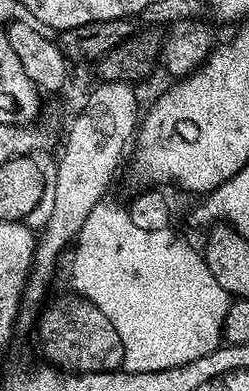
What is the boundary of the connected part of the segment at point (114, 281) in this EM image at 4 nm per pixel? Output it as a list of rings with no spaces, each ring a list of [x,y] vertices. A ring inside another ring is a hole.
[[[104,198],[89,210],[89,218],[85,218],[85,226],[81,226],[77,239],[73,244],[75,257],[71,260],[71,284],[76,288],[78,295],[84,300],[90,300],[101,310],[101,314],[113,326],[113,330],[119,336],[119,341],[123,347],[123,363],[128,372],[160,372],[161,370],[173,370],[177,366],[185,366],[189,362],[197,362],[197,358],[205,358],[205,354],[217,351],[221,347],[223,340],[223,323],[225,314],[229,314],[229,306],[233,297],[213,278],[209,270],[204,253],[199,252],[187,240],[182,240],[177,233],[171,232],[170,227],[161,230],[141,230],[133,222],[130,211],[119,204],[114,204],[111,198]]]

